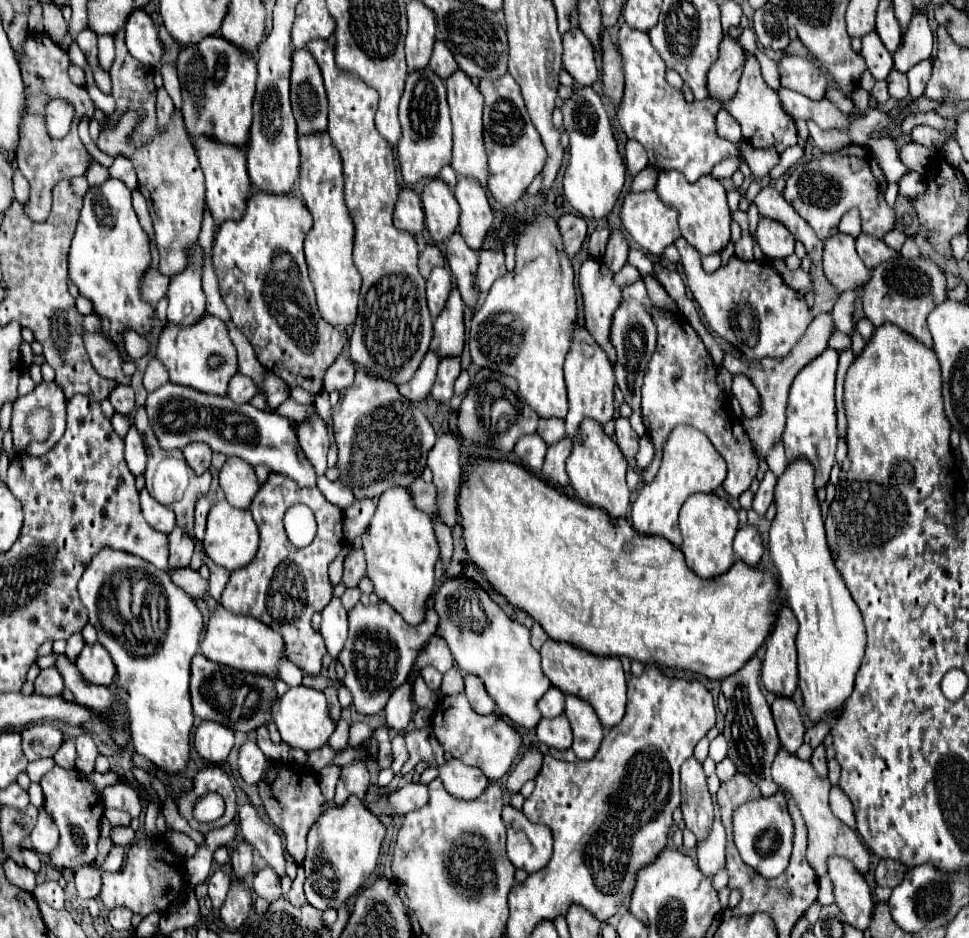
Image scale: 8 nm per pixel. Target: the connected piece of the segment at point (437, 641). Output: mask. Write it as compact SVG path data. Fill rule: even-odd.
M433 636L433 640L429 640L429 646L425 646L425 650L421 650L421 654L417 654L415 666L419 670L425 666L433 666L441 674L445 674L453 666L453 656L451 656L445 640L439 636Z

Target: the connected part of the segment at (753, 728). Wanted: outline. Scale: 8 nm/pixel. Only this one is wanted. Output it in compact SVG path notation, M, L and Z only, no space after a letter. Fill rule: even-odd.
M753 656L739 672L727 676L721 682L721 690L729 704L729 710L725 714L723 736L727 738L727 744L729 744L727 756L735 762L737 770L749 776L759 786L763 796L769 796L777 792L777 784L771 778L771 762L779 748L779 738L777 738L773 716L771 716L771 708L759 686L759 672L761 672L761 660Z

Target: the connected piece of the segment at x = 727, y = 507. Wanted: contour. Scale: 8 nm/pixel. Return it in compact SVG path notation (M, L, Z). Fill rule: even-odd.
M713 492L691 494L679 512L679 526L681 526L681 536L683 536L681 552L685 554L687 566L695 574L711 578L711 576L719 576L725 570L729 570L729 566L735 562L731 544L739 528L739 520L737 520L737 510L725 498Z

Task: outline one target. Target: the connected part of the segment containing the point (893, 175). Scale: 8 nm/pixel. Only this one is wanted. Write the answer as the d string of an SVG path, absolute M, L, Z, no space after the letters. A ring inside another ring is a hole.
M885 138L871 140L871 148L873 148L873 156L877 158L887 182L897 182L907 172L907 168L901 164L899 152L891 140L885 140Z

